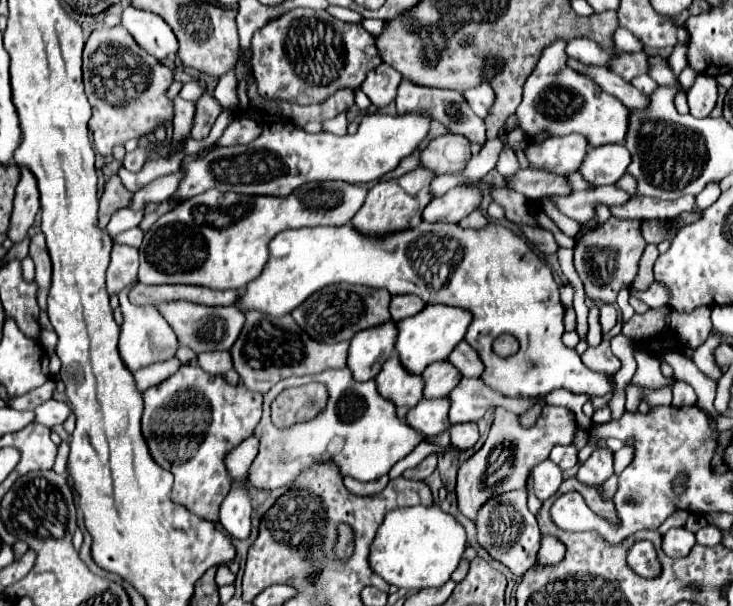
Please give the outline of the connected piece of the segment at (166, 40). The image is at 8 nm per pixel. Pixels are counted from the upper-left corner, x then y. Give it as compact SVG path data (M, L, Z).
M125 7L121 11L121 25L143 49L147 49L147 53L159 61L163 61L169 53L177 53L177 37L159 15L135 7Z

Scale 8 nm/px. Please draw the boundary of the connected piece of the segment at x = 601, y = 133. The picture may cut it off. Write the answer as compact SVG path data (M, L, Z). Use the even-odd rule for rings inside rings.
M555 39L551 45L547 45L535 71L527 77L523 101L517 109L519 127L529 137L537 133L537 127L551 127L553 135L583 133L591 141L591 147L623 143L629 127L629 109L617 97L605 93L591 77L569 69L565 65L565 45L567 43L563 39Z

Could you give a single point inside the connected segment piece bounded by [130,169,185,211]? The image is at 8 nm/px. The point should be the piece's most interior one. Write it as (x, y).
(160, 189)

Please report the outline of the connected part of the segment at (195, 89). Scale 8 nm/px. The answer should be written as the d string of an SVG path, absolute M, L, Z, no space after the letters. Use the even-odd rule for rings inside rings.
M189 81L189 83L185 83L183 85L183 89L181 89L181 93L179 93L179 97L183 97L183 99L187 99L187 101L197 101L201 95L205 93L205 89L201 87L201 83L199 81Z

